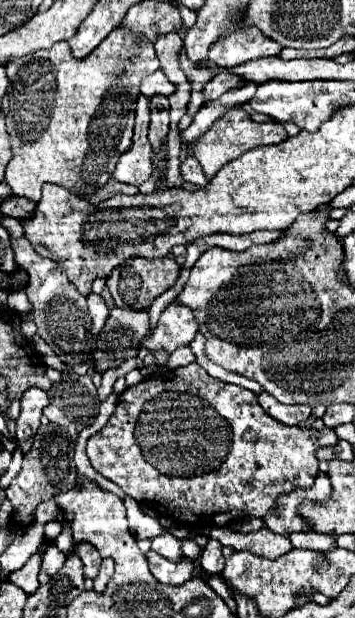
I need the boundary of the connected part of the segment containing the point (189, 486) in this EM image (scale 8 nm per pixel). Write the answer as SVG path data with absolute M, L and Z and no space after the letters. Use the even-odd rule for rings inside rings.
M188 364L126 388L108 424L88 440L86 450L92 466L118 484L126 496L148 504L158 514L172 516L170 520L180 526L192 526L194 516L230 514L234 522L244 520L242 516L266 516L280 494L314 484L318 476L316 450L338 444L338 440L336 432L328 428L312 430L274 420L260 408L252 391L214 380L198 364Z

